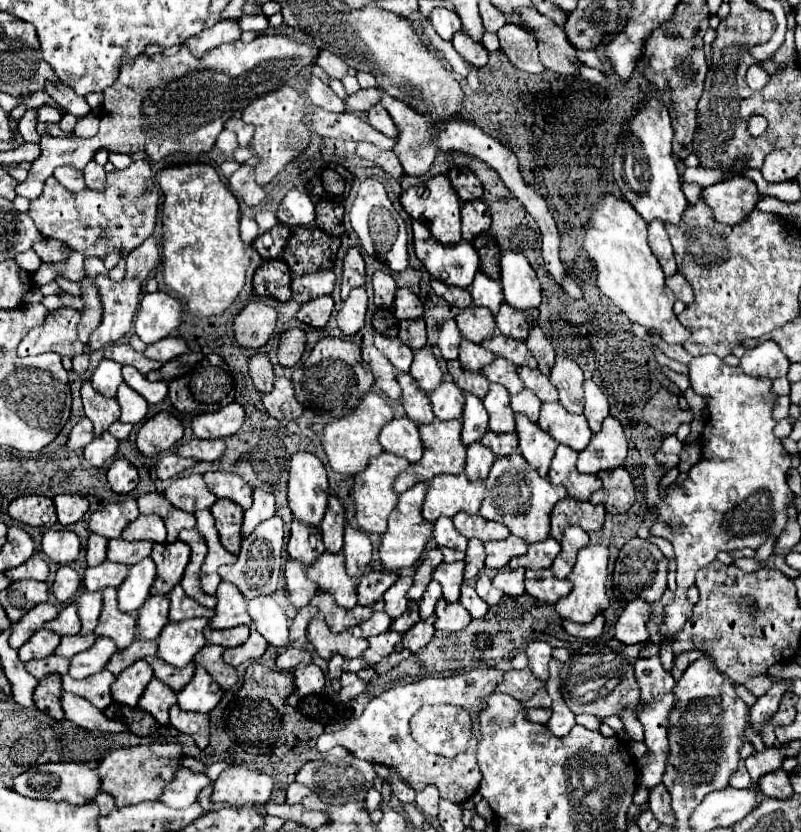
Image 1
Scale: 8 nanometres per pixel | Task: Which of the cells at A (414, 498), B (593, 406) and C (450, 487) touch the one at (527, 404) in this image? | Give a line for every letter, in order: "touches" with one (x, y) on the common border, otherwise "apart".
A: apart
B: apart
C: apart

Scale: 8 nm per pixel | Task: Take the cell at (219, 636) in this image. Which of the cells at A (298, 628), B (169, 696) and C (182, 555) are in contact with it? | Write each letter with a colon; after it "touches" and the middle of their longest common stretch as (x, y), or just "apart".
A: apart
B: apart
C: apart

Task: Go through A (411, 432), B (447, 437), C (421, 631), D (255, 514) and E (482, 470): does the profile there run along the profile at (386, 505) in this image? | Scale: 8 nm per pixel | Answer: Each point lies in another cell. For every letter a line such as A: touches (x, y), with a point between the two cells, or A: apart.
A: touches (397, 455)
B: touches (396, 478)
C: apart
D: apart
E: apart

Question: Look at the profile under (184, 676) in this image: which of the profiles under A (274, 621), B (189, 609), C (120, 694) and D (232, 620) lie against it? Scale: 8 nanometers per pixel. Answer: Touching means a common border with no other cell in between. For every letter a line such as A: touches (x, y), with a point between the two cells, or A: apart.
A: apart
B: apart
C: touches (150, 666)
D: apart

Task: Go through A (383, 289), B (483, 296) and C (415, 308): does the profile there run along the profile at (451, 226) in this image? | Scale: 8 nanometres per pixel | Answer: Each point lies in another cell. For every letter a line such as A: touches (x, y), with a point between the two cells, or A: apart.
A: apart
B: apart
C: apart

